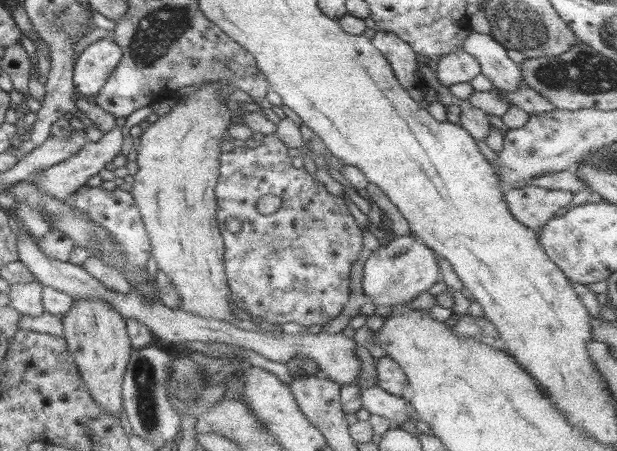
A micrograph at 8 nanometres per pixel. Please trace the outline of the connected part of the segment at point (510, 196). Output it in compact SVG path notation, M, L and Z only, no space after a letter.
M527 184L524 188L504 191L504 202L508 212L524 226L538 233L554 218L560 208L569 208L573 194L568 191L540 188Z

